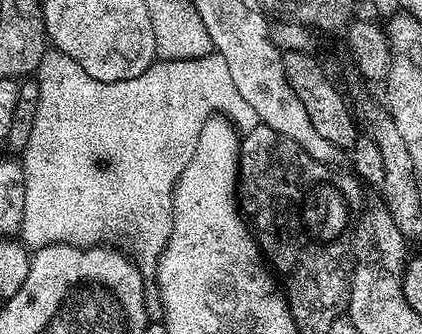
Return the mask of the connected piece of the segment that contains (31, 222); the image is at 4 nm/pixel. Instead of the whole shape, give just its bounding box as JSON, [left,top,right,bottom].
[20,50,259,265]

